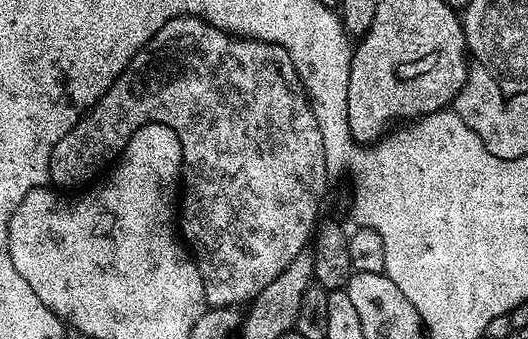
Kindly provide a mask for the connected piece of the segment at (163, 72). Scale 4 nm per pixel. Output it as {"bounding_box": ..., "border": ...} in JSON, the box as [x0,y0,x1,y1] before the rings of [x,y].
{"bounding_box":[50,16,330,308],"border":[[[199,16],[174,18],[166,22],[166,26],[162,26],[162,30],[154,34],[150,43],[137,52],[128,67],[106,90],[106,94],[102,94],[102,98],[87,109],[81,115],[80,121],[64,135],[62,142],[54,146],[50,154],[51,183],[60,190],[68,190],[64,188],[80,190],[91,185],[128,147],[132,135],[147,124],[170,126],[170,130],[174,130],[174,134],[178,134],[180,139],[184,167],[182,169],[182,203],[178,208],[178,228],[182,233],[183,243],[190,249],[198,270],[202,274],[205,305],[208,308],[234,308],[244,306],[247,300],[248,303],[255,301],[256,297],[262,294],[262,290],[266,290],[266,286],[270,286],[270,282],[274,282],[274,278],[278,278],[278,274],[282,274],[282,270],[286,270],[286,266],[290,266],[290,262],[294,262],[294,258],[298,258],[298,254],[309,247],[314,236],[312,227],[316,224],[320,203],[323,202],[324,195],[328,192],[330,173],[326,166],[326,150],[322,146],[322,130],[318,130],[318,118],[312,113],[312,101],[309,100],[308,91],[305,90],[304,82],[300,79],[296,69],[296,61],[290,58],[290,54],[286,54],[282,46],[261,40],[249,40],[247,36],[234,36],[231,32],[223,32],[218,26],[206,23]]]}

